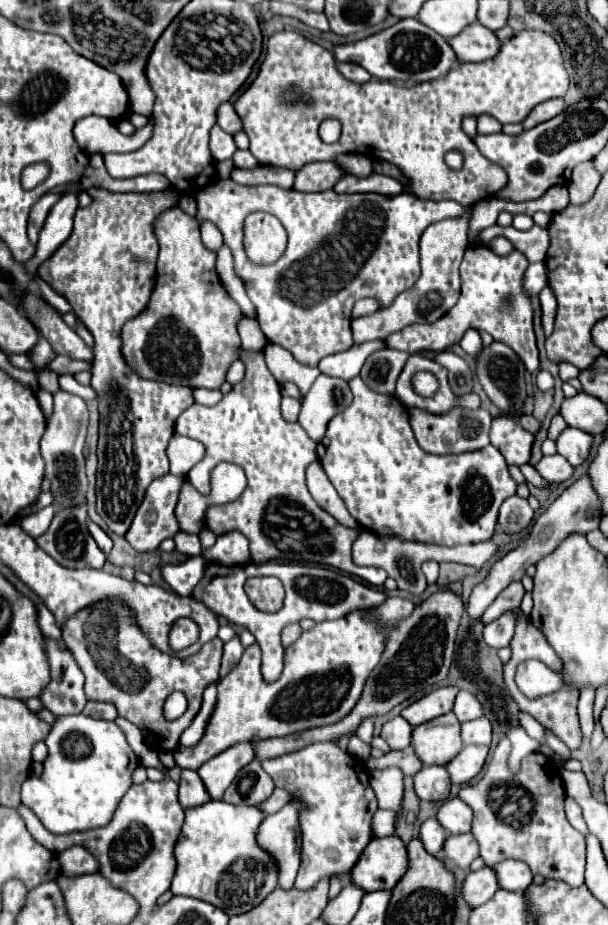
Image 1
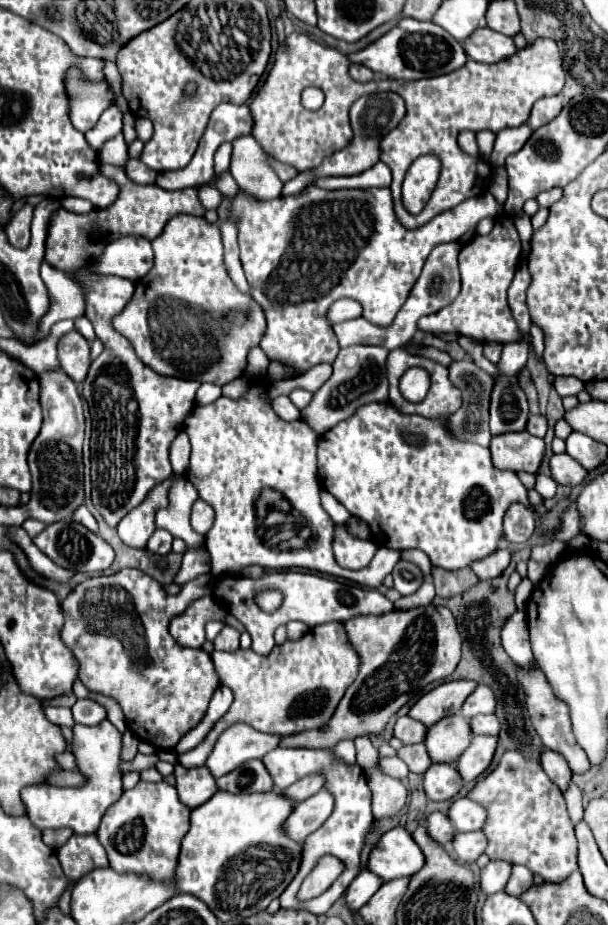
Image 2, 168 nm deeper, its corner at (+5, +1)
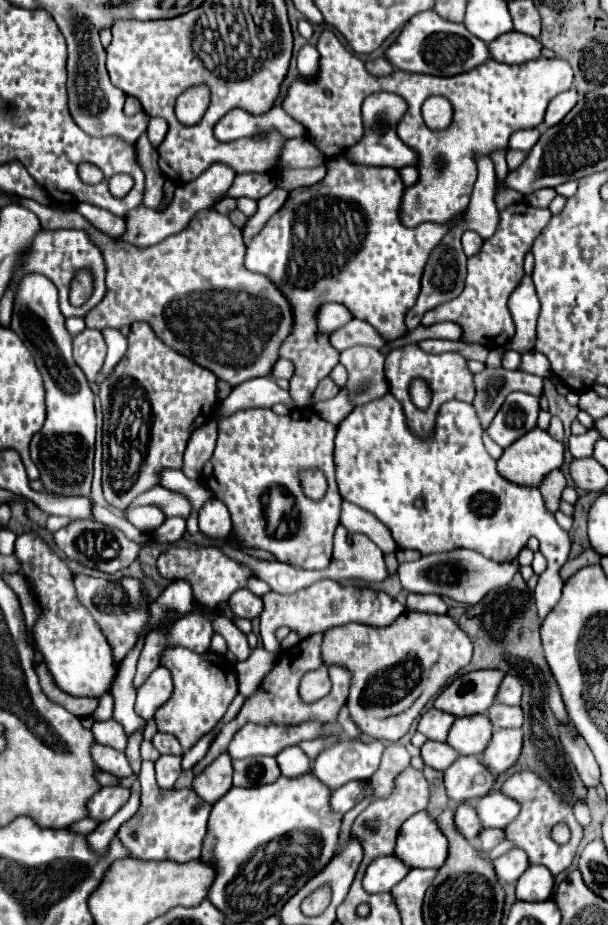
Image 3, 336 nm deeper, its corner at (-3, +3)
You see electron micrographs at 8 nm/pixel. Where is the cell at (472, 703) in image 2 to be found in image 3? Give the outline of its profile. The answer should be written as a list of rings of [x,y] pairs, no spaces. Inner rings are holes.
[[[505,676],[501,688],[499,688],[499,694],[497,694],[497,702],[501,704],[509,704],[509,706],[515,706],[521,702],[521,682],[515,678],[515,676]]]

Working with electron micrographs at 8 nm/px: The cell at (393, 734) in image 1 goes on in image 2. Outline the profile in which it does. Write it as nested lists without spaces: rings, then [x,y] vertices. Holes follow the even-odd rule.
[[[403,716],[395,722],[393,736],[399,738],[403,744],[417,744],[417,742],[423,742],[425,738],[425,726],[409,716]]]

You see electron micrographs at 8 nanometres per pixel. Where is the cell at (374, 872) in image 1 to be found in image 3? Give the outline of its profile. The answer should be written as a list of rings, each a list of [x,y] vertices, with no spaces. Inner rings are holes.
[[[423,810],[401,826],[395,854],[411,868],[441,868],[447,860],[447,850],[449,842],[437,820]]]

